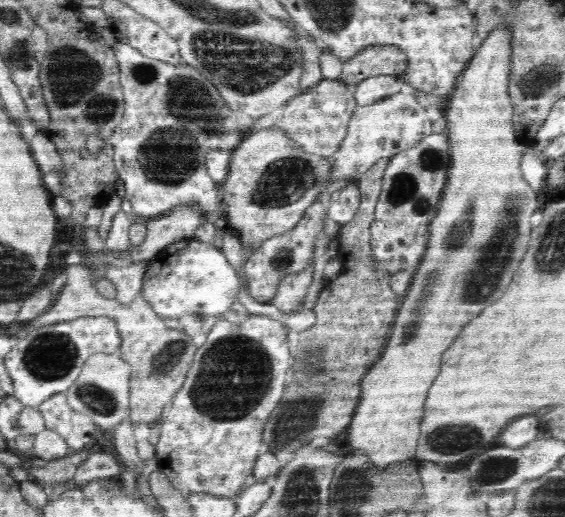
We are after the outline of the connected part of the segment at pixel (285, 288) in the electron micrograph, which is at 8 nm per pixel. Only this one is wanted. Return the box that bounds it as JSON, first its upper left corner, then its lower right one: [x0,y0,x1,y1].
[270,263,314,312]

